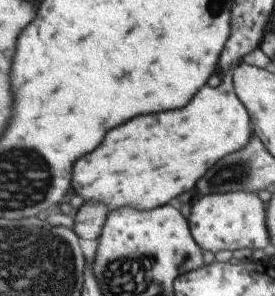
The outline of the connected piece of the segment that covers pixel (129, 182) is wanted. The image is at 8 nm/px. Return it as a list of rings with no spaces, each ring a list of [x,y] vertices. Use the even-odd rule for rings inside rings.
[[[232,63],[226,73],[220,76],[221,82],[217,87],[204,85],[186,107],[176,111],[166,111],[160,115],[136,117],[120,127],[110,129],[104,135],[100,147],[90,151],[88,155],[82,155],[78,159],[78,165],[76,163],[72,165],[70,187],[76,191],[76,195],[84,199],[83,203],[98,201],[106,205],[108,212],[123,207],[148,211],[168,203],[172,197],[178,197],[180,193],[190,191],[206,171],[206,153],[208,153],[208,167],[212,167],[222,155],[228,155],[230,151],[245,146],[252,133],[248,127],[250,119],[247,111],[233,90],[232,71],[236,64]]]

